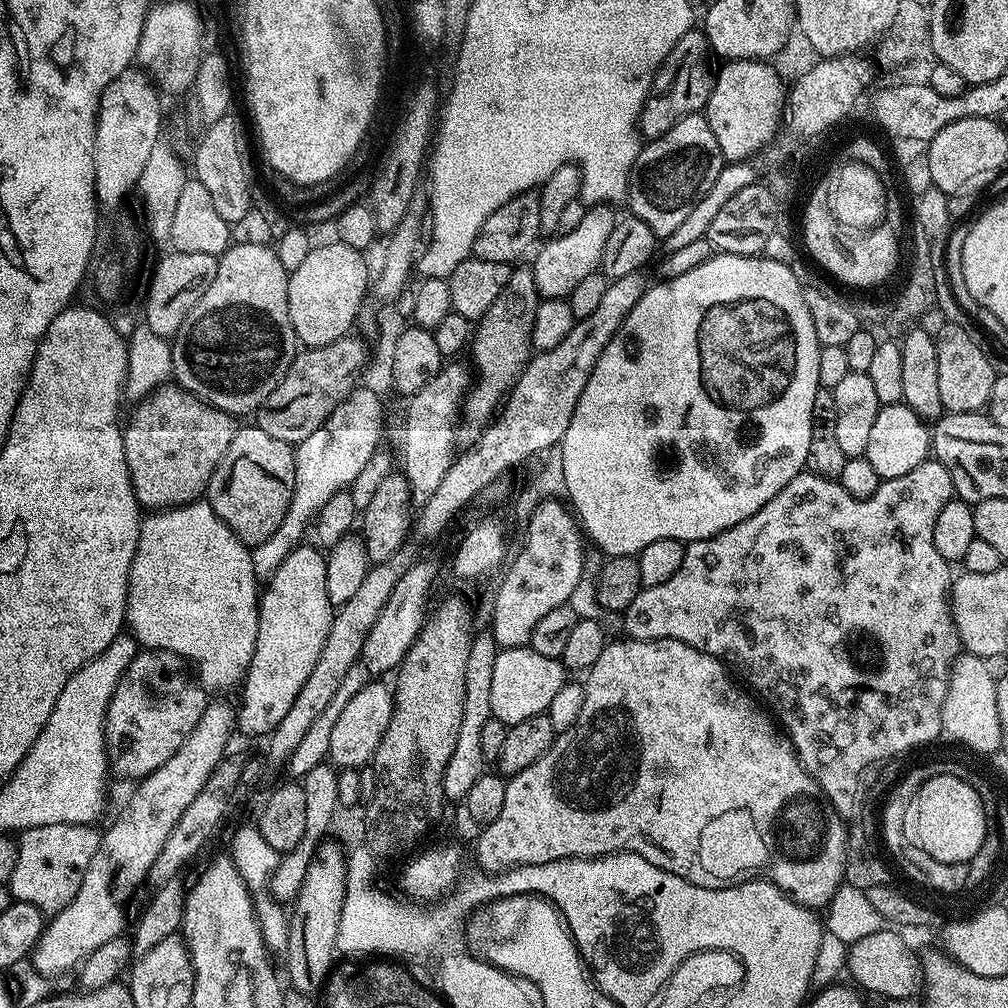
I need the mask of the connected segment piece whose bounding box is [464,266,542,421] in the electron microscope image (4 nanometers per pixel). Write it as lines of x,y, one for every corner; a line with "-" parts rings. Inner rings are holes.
520,266
512,268
510,278
506,278
506,286
502,286
502,294
498,294
494,306
490,306
490,310
486,310
484,317
475,325
474,337
470,344
472,360
476,363
474,372
476,376
480,375
480,384
476,382
471,385
464,408
467,414
469,412
480,420
485,419
484,421
501,407
502,401
527,366
533,351
534,314
542,297
536,289
531,267
518,267

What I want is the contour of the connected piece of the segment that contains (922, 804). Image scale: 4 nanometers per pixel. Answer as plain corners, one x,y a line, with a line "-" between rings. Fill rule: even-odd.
939,774
926,781
907,807
904,832
907,840
939,862
972,861
990,827
983,799
960,777

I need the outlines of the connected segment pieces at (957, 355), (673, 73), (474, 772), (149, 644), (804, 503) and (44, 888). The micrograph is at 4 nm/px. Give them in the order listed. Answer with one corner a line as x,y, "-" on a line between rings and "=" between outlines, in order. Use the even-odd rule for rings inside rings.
945,323
941,332
935,333
938,350
938,387
945,412
979,412
987,405
998,375
992,369
986,353
962,325
=
689,30
678,38
674,50
660,63
652,78
652,91
644,100
638,132
645,141
656,140
682,118
703,113
714,83
714,68
708,65
710,49
703,31
=
484,630
473,637
470,655
466,658
466,698
462,702
462,726
458,729
458,742
454,742
454,754
450,754
450,762
446,762
446,774
442,778
445,801
464,801
474,782
485,775
486,761
482,758
481,735
482,726
486,726
486,722
492,719
490,682
494,678
497,651
498,645
491,631
=
207,499
194,500
180,508
156,510
141,519
138,546
128,575
127,631
135,636
137,645
143,646
145,649
173,652
176,656
182,656
185,661
191,662
194,665
195,675
198,677
200,685
204,687
205,692
209,694
224,692
227,688
234,687
235,684
237,687
243,681
250,666
250,658
254,658
254,646
258,638
260,593
261,589
258,587
249,545
243,544
230,530
230,526
226,526
226,522
222,522
222,518
218,518
218,514
214,514
214,510
208,505
=
934,458
914,466
910,474
881,482
875,494
865,500
846,494
844,487
836,480
827,480
825,476
816,476
805,470
795,476
777,496
770,498
770,502
766,502
758,514
746,518
746,522
711,536
708,540
691,541
685,547
678,574
674,574
670,582
662,582
662,586
641,587
634,602
630,602
628,609
622,613
624,632
633,640
686,642
699,652
723,658
733,669
736,667
744,675
743,683
767,705
771,715
782,725
783,731
792,741
792,747
796,749
800,764
812,776
827,803
836,809
839,816
850,813
860,765
876,757
886,756
889,752
896,752
899,748
905,748
905,745
926,740
935,735
937,725
941,722
952,669
961,655
962,645
950,607
954,572
948,569
951,568
949,561
944,560
934,547
934,522
942,506
946,506
946,502
953,498
950,470
946,470
946,466
=
55,824
54,826
34,826
19,833
18,863
7,887
13,901
33,904
45,914
55,914
63,910
78,894
86,866
90,858
100,848
101,833
85,824

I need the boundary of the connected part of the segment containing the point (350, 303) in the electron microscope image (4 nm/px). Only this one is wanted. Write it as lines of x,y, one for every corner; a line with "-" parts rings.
339,242
314,246
302,266
288,278
290,322
297,341
304,348
326,346
353,331
352,323
360,312
360,303
370,291
363,251

